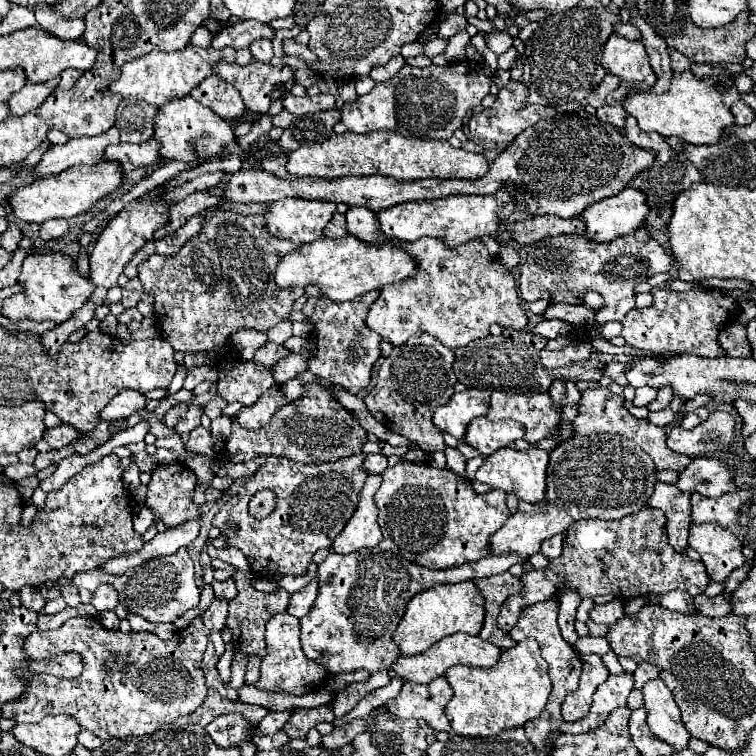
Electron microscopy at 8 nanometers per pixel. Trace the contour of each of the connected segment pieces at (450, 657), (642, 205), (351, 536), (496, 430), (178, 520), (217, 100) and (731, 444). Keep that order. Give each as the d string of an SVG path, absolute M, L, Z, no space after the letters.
M453 634L447 636L445 640L439 640L437 644L433 644L429 650L425 650L423 654L415 654L415 656L401 656L391 668L403 678L403 680L411 680L417 684L429 684L431 680L435 680L437 676L443 676L451 666L455 664L465 664L465 666L477 666L477 668L489 668L493 664L497 664L501 656L501 650L497 646L493 646L491 642L481 640L479 636L469 636L469 634Z
M625 188L617 196L609 196L591 204L581 218L587 222L587 232L595 242L611 242L645 226L649 214L645 192Z
M369 476L365 480L359 506L333 544L333 550L337 554L351 554L359 548L373 548L381 542L381 528L377 524L377 506L373 502L373 494L377 492L379 484L381 476Z
M485 416L475 418L469 428L465 442L475 446L483 456L491 456L493 452L511 446L515 440L525 436L525 428L515 420L489 420Z
M160 464L153 470L151 482L147 484L147 506L155 508L155 520L163 520L169 528L185 524L189 520L195 520L201 516L199 506L191 500L193 488L195 488L195 474L183 464Z
M209 76L201 84L197 84L191 96L203 106L209 106L215 114L219 114L225 120L237 120L245 114L245 104L239 92L229 82L217 76Z
M725 410L711 412L709 418L703 420L699 426L695 426L693 430L685 430L681 426L675 426L669 432L667 446L671 450L675 450L679 454L687 454L691 458L707 456L707 458L723 458L723 460L731 460L731 462L745 462L745 460L749 460L749 456L747 456L747 452L743 448L743 440L735 432L735 416L725 412Z

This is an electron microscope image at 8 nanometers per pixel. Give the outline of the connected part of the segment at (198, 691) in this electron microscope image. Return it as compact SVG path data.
M91 616L69 618L57 630L29 634L23 644L23 652L31 662L47 660L51 656L57 656L59 652L79 652L83 656L83 666L85 666L83 674L73 680L59 680L49 674L29 674L25 676L25 692L19 696L17 702L3 704L1 714L3 718L15 722L39 722L45 716L67 714L75 718L81 728L95 732L101 740L151 734L161 726L177 720L179 716L191 714L203 704L207 686L201 670L201 656L205 648L207 648L207 636L203 630L195 626L177 630L169 640L159 640L151 632L123 634L121 630L107 630L105 626L97 624L97 620Z

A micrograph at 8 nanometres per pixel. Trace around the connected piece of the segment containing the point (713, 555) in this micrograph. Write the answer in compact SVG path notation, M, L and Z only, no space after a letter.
M691 524L689 546L699 552L713 582L725 582L745 562L741 542L719 524Z

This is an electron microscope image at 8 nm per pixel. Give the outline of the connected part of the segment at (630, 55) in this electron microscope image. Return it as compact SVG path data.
M611 34L601 56L601 66L627 82L639 82L653 86L657 76L649 64L649 56L645 52L643 42L629 42L617 34Z

